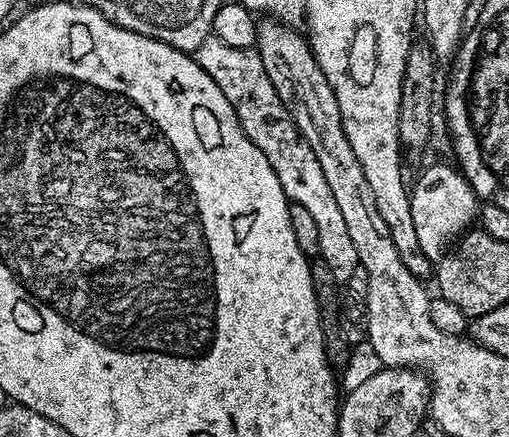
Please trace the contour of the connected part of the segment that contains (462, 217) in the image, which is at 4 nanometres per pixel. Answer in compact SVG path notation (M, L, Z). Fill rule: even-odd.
M449 165L430 166L410 191L414 233L418 236L420 251L433 263L440 260L451 243L471 228L479 216L480 198L464 174Z

